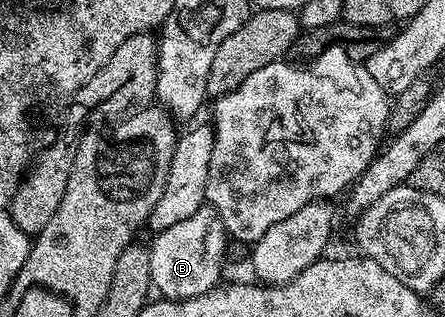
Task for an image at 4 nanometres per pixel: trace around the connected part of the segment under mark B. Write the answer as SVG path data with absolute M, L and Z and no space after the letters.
M204 207L200 211L196 211L196 215L188 215L188 219L184 219L180 223L172 223L172 227L168 227L162 234L155 236L153 239L155 241L149 242L148 245L150 266L152 267L150 283L157 292L158 289L162 292L159 294L163 298L172 301L192 299L196 295L204 295L209 289L214 288L223 280L222 256L226 253L228 234L216 210Z

